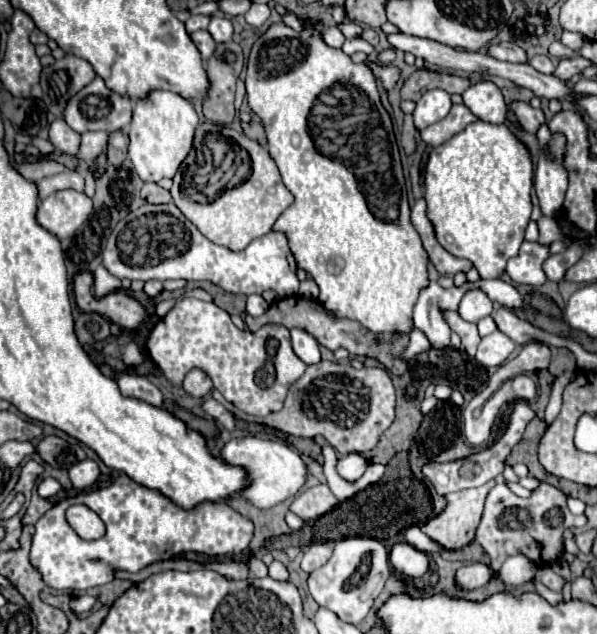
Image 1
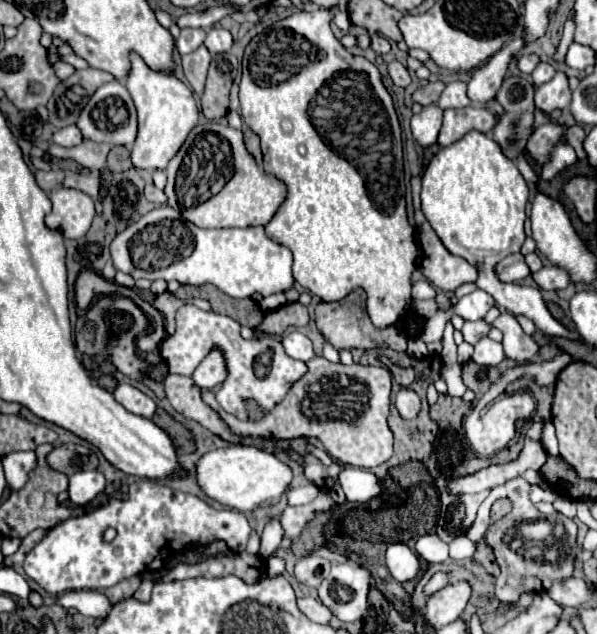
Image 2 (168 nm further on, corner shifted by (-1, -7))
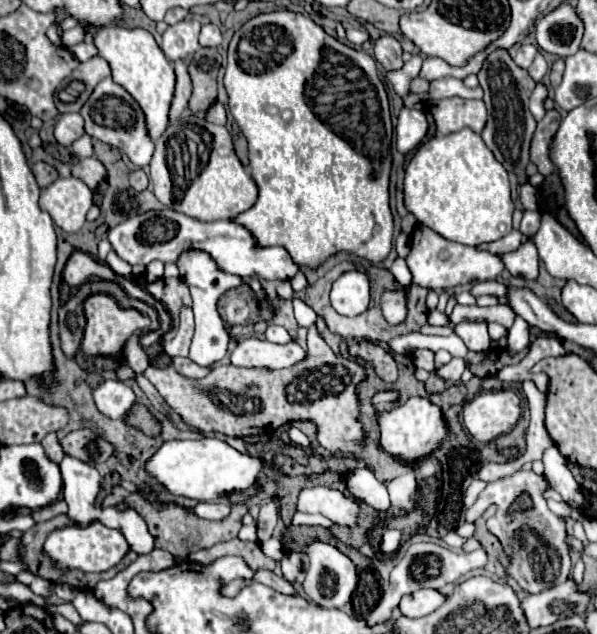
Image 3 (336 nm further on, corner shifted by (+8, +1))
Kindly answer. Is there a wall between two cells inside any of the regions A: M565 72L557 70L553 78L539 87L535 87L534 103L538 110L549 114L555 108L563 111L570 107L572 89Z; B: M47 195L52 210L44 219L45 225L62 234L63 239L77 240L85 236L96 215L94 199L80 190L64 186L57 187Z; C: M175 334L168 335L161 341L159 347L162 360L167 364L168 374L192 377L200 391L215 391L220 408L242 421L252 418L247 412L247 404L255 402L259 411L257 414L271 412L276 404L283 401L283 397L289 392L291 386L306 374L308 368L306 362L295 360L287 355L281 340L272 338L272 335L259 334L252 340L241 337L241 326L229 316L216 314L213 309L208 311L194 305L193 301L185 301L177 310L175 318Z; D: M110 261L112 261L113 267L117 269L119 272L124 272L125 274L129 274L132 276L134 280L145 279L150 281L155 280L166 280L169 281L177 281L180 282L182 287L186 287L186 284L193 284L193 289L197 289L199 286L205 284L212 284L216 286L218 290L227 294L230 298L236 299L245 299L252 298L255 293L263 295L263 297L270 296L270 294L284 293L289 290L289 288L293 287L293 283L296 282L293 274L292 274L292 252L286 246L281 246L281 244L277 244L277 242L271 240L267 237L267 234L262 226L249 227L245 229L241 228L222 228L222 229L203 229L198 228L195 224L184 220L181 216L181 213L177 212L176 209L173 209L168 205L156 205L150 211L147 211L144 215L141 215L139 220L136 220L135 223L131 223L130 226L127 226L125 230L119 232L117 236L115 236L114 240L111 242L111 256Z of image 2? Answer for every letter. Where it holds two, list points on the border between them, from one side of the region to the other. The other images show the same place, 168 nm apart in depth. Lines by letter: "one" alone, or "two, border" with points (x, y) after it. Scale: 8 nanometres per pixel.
A: one
B: one
C: two, border (192, 376), (196, 366), (216, 348), (221, 353), (227, 370), (224, 379), (215, 390)
D: one

